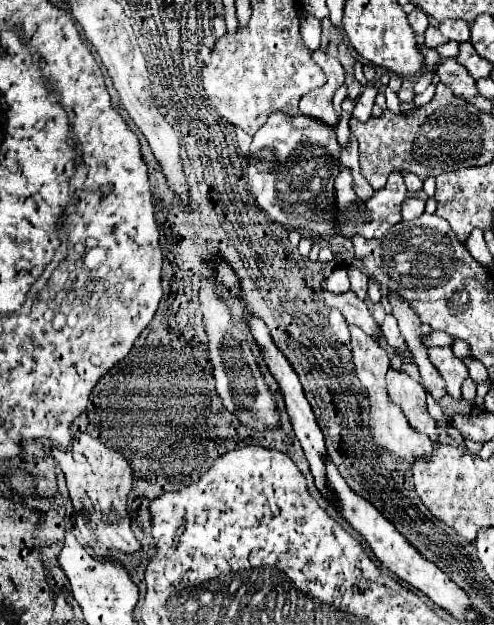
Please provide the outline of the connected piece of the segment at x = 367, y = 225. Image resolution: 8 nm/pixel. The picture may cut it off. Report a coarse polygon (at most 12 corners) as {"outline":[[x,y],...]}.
{"outline":[[352,171],[334,183],[336,231],[380,239],[402,221],[408,191],[400,171],[368,201],[354,193]]}

